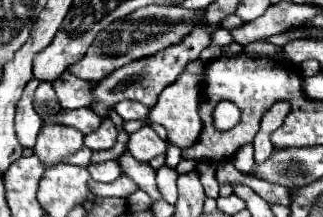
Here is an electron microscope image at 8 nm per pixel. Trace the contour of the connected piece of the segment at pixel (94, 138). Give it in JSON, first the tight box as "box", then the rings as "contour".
{"box":[84,117,118,151],"contour":[[[104,117],[104,119],[102,119],[102,125],[100,125],[96,131],[92,131],[92,133],[88,133],[88,135],[84,137],[84,145],[90,147],[92,151],[110,149],[110,147],[114,147],[116,137],[118,137],[118,131],[116,131],[112,119],[110,119],[110,117]]]}

